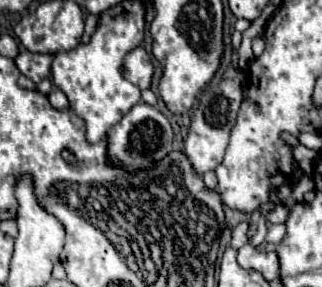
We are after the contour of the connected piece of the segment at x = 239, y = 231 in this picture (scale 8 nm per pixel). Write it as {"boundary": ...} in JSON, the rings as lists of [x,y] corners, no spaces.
{"boundary":[[[242,221],[232,229],[232,249],[240,249],[242,245],[246,245],[250,241],[248,239],[248,227],[250,227],[250,223]]]}

